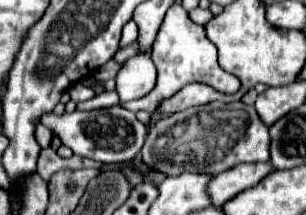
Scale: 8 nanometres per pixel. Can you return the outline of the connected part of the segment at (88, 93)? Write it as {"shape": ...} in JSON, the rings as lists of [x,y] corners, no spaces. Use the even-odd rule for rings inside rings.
{"shape":[[[75,84],[71,90],[69,90],[69,96],[73,102],[83,102],[83,100],[89,100],[95,96],[95,92],[83,84]]]}

